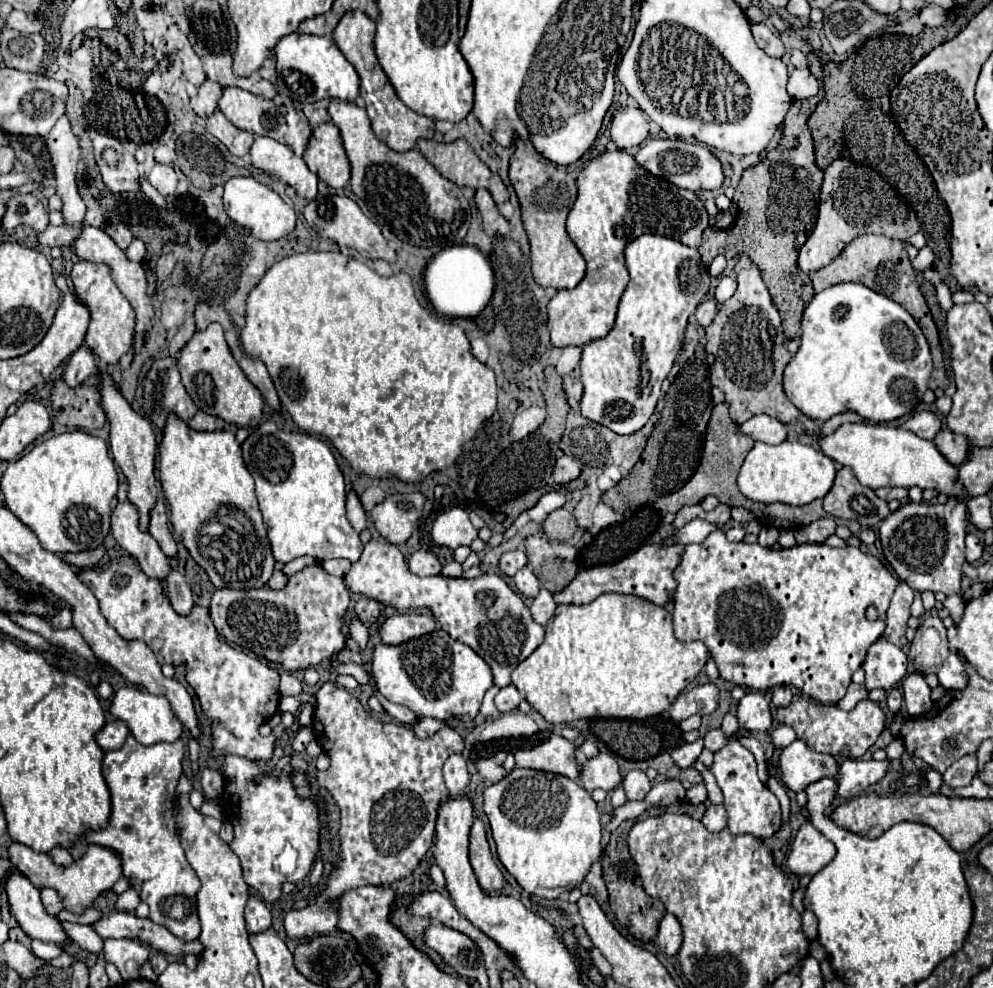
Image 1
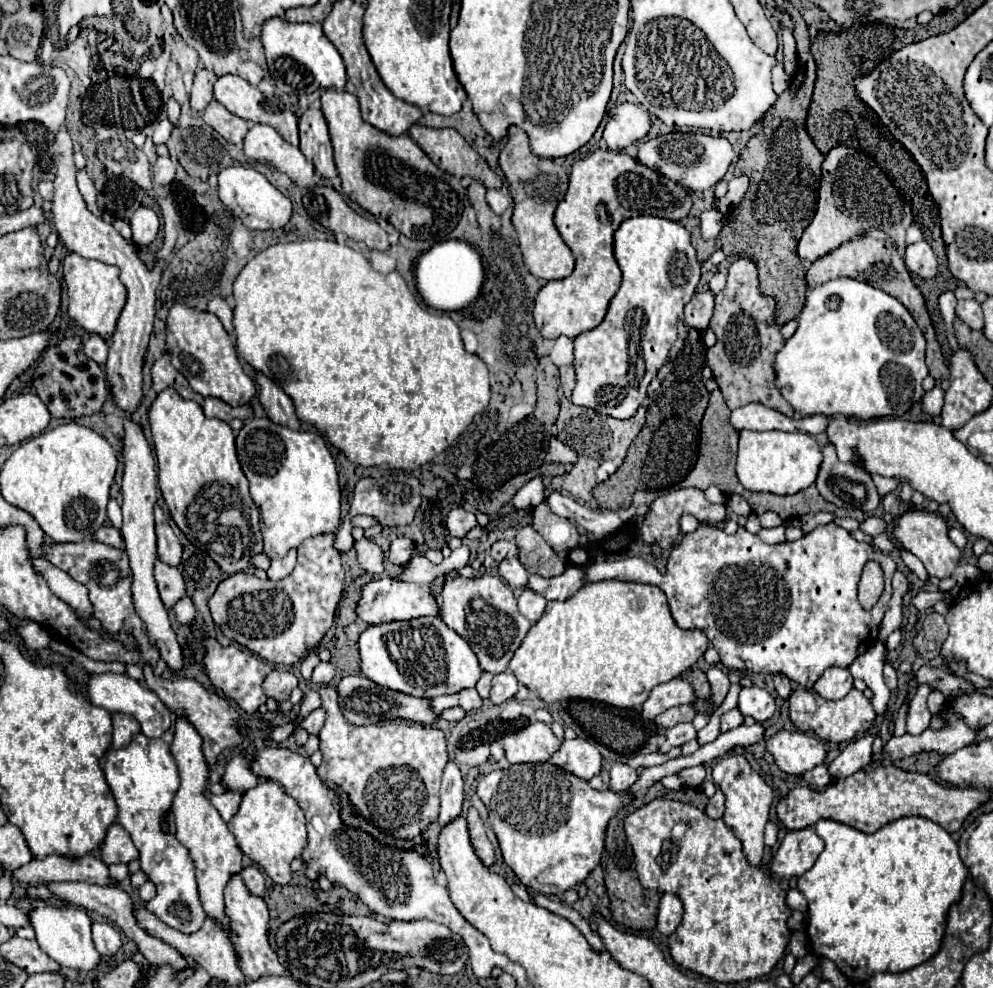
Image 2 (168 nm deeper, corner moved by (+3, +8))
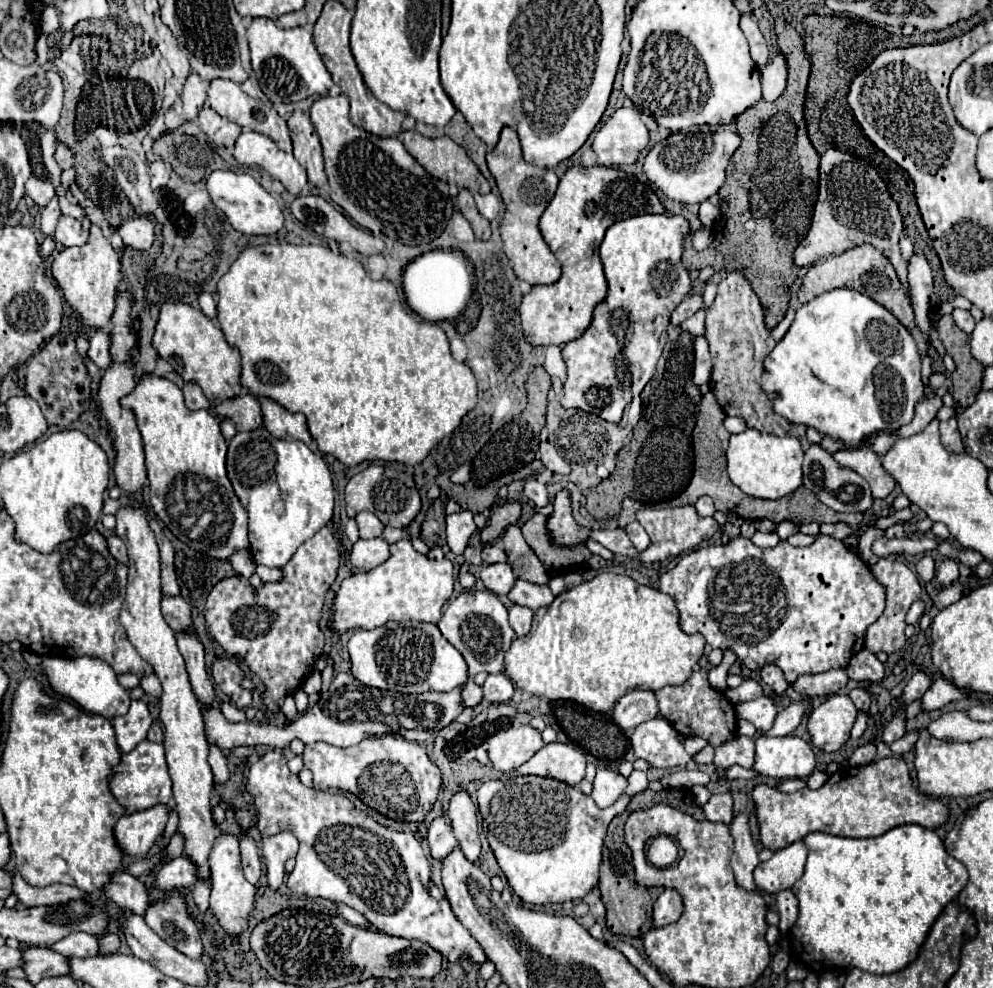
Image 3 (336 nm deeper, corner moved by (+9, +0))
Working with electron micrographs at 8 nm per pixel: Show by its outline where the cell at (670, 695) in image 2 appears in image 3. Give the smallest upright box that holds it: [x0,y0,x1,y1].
[612,690,658,734]

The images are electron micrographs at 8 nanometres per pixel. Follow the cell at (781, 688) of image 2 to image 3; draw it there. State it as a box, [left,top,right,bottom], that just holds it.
[760,664,788,694]

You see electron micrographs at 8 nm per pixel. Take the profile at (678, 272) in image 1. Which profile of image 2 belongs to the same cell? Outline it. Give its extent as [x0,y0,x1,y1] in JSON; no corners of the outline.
[572,216,700,420]

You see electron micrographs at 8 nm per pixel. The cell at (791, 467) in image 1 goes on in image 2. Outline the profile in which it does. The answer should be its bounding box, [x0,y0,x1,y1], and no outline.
[736,430,822,496]

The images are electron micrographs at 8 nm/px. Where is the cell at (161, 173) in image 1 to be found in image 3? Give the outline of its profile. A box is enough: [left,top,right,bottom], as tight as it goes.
[149,160,170,190]

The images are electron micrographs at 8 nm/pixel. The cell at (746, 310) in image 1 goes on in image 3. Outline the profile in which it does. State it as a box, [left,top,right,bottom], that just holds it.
[706,272,790,436]

